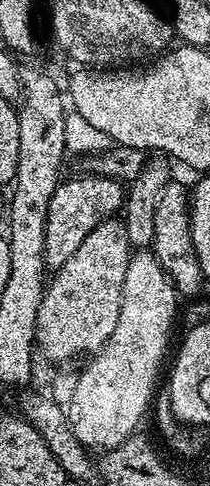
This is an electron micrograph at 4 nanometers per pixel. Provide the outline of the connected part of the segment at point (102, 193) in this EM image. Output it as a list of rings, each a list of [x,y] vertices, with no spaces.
[[[89,172],[82,178],[66,177],[55,188],[55,196],[51,196],[51,204],[47,208],[47,230],[45,231],[45,261],[50,267],[56,268],[67,264],[67,260],[71,260],[71,256],[75,252],[75,248],[79,248],[79,244],[83,244],[83,240],[87,240],[87,235],[94,228],[99,228],[99,224],[110,221],[114,217],[113,214],[122,209],[126,199],[126,187],[122,185],[116,178],[107,178],[96,172]]]

